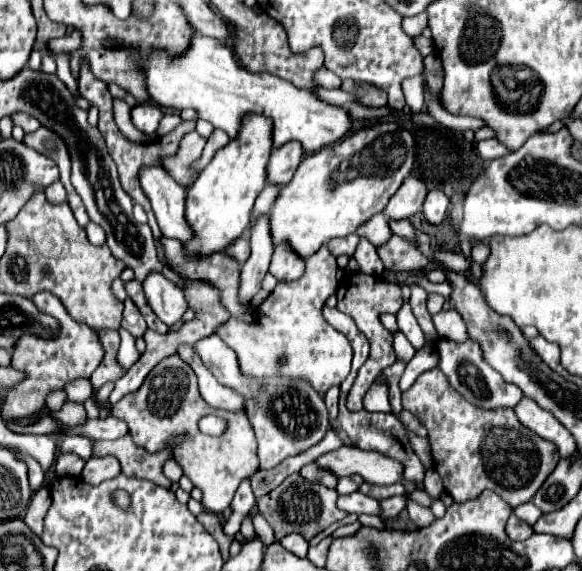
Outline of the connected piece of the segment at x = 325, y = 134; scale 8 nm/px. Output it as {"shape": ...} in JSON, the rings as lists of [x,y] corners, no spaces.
{"shape":[[[195,32],[193,40],[191,40],[191,48],[177,58],[171,58],[167,52],[153,52],[143,66],[147,68],[147,92],[151,96],[151,100],[159,106],[173,106],[177,110],[185,110],[185,108],[195,108],[199,112],[199,118],[211,122],[215,128],[225,130],[231,138],[237,136],[237,128],[239,128],[239,120],[245,112],[255,112],[255,114],[263,114],[273,118],[273,146],[283,146],[289,140],[299,140],[305,148],[305,152],[315,152],[323,146],[329,146],[333,142],[337,142],[349,128],[349,116],[345,112],[345,108],[341,106],[331,106],[321,102],[313,92],[303,90],[293,86],[291,82],[277,78],[269,72],[249,72],[247,68],[237,64],[239,60],[235,58],[233,50],[215,38],[207,38],[207,36],[199,36]]]}

